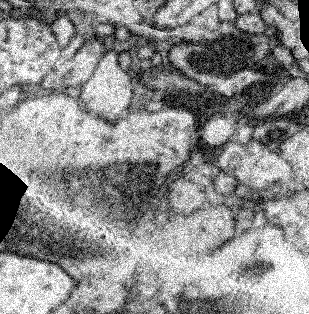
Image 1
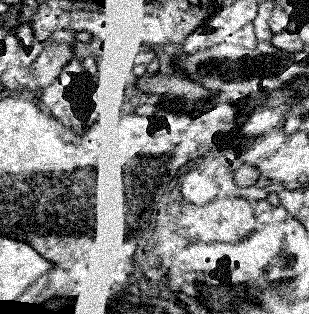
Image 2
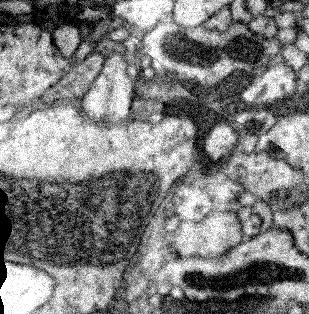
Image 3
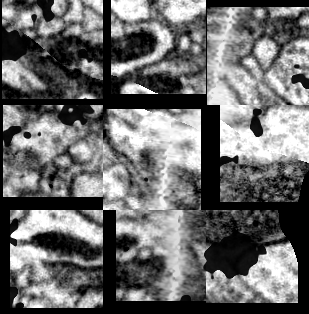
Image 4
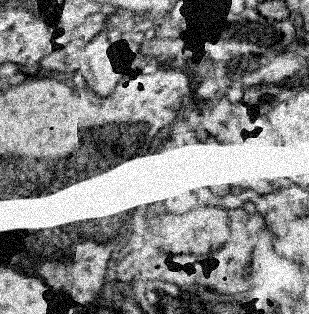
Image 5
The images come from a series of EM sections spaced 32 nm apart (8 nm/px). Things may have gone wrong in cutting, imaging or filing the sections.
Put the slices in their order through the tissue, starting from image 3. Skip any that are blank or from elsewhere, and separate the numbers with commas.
3, 4, 1, 2, 5

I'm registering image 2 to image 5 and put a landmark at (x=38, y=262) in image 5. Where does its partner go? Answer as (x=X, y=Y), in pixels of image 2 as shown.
(x=30, y=225)

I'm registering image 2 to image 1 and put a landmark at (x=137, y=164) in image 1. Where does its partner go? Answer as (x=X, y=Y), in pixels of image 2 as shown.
(x=150, y=155)

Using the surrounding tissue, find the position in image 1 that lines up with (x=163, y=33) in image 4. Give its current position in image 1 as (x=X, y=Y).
(x=175, y=50)

